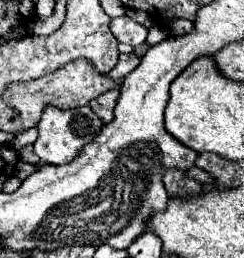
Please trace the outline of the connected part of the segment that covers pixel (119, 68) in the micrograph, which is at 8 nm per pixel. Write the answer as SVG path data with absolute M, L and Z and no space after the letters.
M121 54L117 66L109 72L109 76L115 78L115 80L121 80L121 78L125 78L139 62L141 62L141 58L135 56L135 54Z

